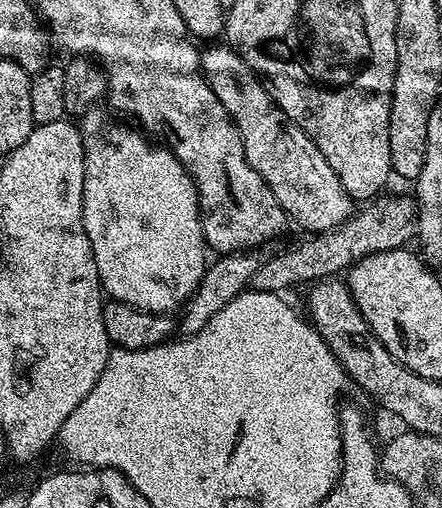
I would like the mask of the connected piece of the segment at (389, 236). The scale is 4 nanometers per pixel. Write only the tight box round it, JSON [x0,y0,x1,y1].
[249,194,417,293]

